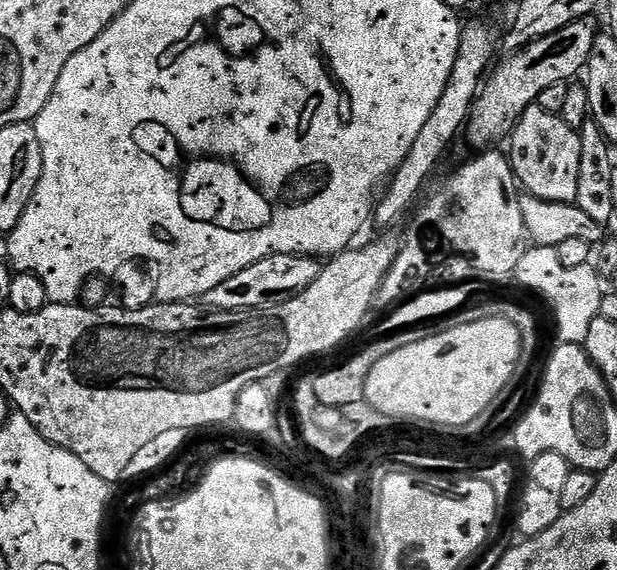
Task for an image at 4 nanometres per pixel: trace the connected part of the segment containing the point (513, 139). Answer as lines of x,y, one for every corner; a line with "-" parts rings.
539,104
527,107
519,123
507,138
507,156
513,166
517,184
528,196
551,203
576,202
579,191
580,132
571,127
558,114
543,111

